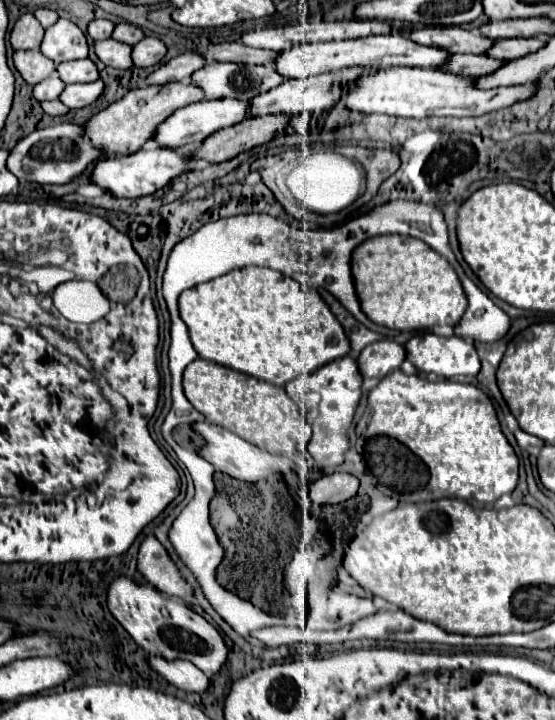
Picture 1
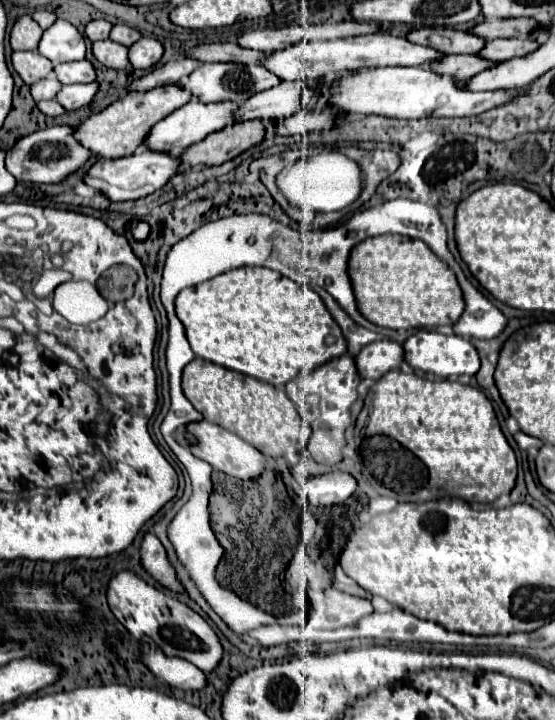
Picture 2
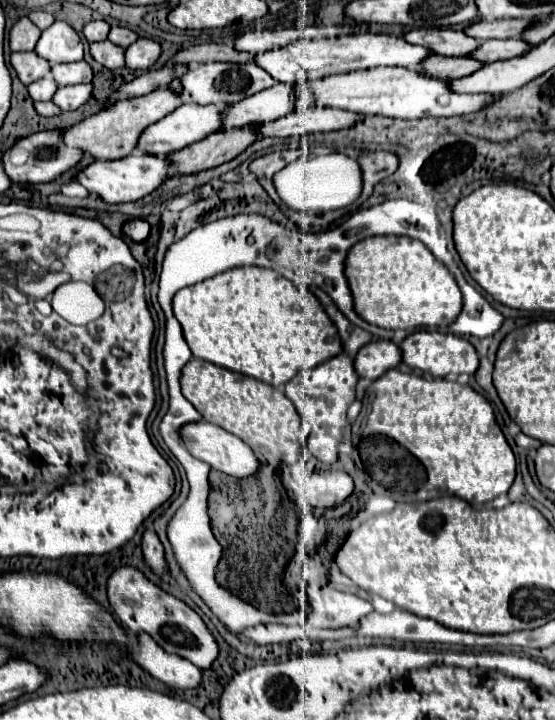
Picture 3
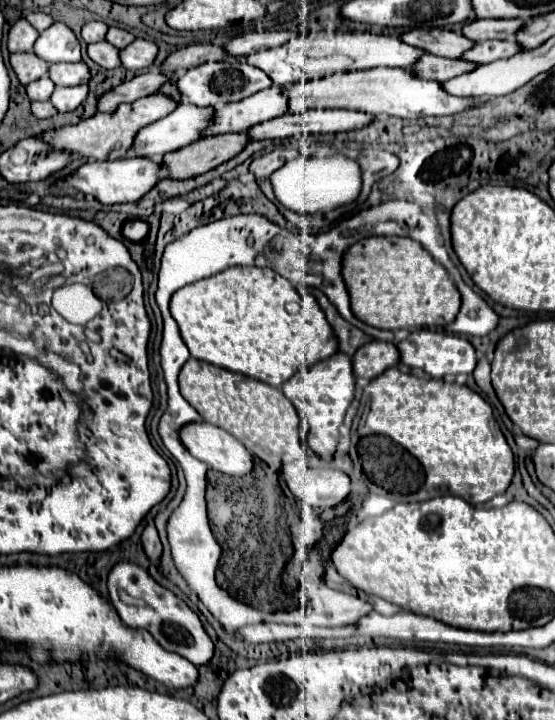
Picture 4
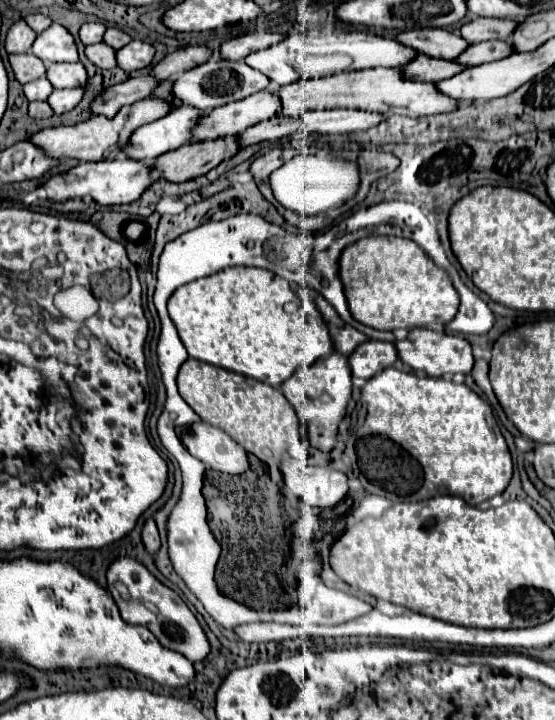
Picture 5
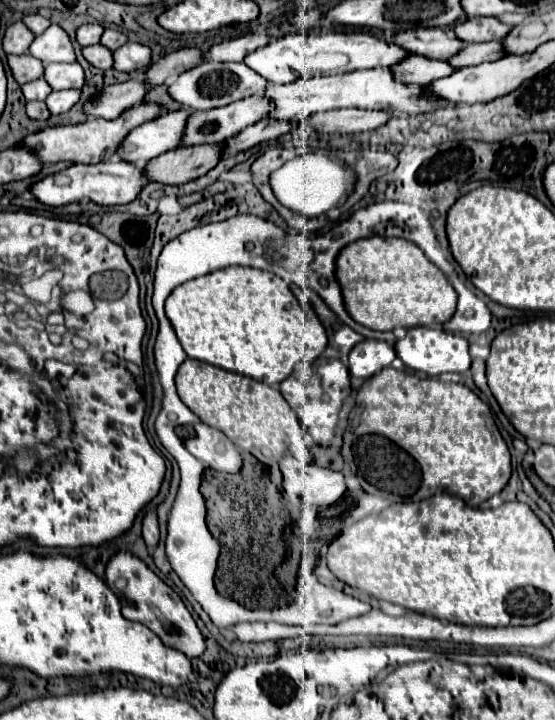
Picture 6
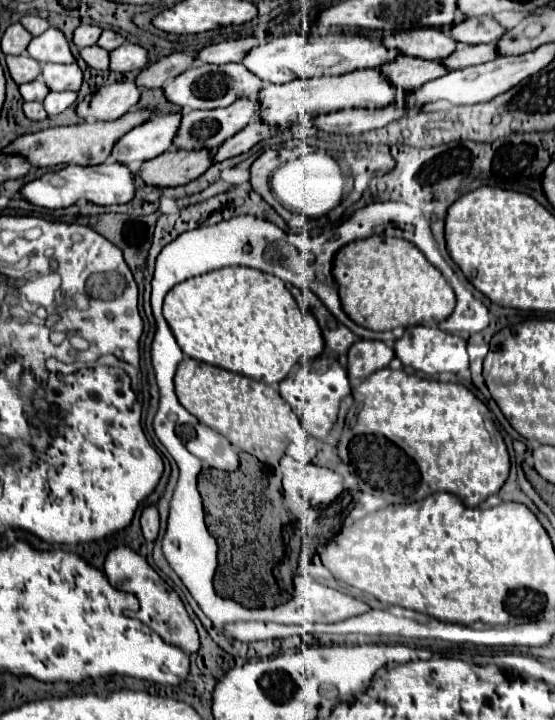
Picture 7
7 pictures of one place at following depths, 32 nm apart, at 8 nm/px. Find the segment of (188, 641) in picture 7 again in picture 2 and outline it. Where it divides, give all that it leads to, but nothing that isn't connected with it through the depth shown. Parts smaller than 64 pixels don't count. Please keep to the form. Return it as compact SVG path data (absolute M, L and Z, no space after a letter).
M122 570L108 584L108 604L116 620L140 642L142 636L150 636L154 644L168 656L180 656L202 672L212 672L222 658L222 644L206 620L188 608L184 602L164 594L152 584L144 582L136 572Z

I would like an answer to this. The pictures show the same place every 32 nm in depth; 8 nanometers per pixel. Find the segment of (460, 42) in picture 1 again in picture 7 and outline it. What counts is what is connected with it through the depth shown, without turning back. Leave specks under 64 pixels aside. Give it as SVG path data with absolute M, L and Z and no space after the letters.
M414 28L396 32L382 40L386 48L396 48L402 56L422 60L444 60L456 48L456 42L438 28Z

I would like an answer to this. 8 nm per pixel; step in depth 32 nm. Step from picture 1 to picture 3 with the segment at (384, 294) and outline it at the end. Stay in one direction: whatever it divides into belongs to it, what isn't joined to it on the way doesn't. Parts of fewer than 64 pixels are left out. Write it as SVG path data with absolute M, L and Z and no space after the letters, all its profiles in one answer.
M404 236L364 238L348 250L344 266L354 310L368 324L386 330L448 326L462 310L462 294L456 280L418 240Z

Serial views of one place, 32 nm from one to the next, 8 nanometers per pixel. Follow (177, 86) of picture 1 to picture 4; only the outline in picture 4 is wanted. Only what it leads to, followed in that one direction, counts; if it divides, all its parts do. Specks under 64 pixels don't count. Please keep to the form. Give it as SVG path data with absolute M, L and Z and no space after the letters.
M152 94L152 96L144 96L132 104L120 104L120 108L114 114L94 114L88 120L82 120L74 126L62 126L56 130L48 130L42 132L40 138L44 142L48 142L48 146L58 152L58 150L68 150L80 158L88 158L88 160L118 160L124 158L134 142L136 132L142 126L148 126L156 120L160 120L162 116L170 114L176 108L176 102L170 96L164 94Z

